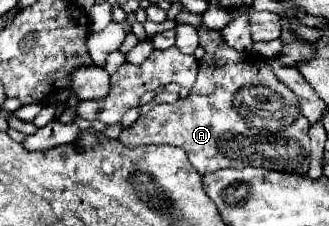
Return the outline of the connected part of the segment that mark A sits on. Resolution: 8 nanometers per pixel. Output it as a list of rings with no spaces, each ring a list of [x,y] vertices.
[[[201,25],[197,31],[199,45],[205,49],[205,55],[199,63],[199,75],[195,85],[191,87],[189,97],[179,99],[171,105],[155,105],[145,117],[139,117],[131,129],[121,131],[119,141],[129,149],[141,145],[181,147],[199,175],[215,173],[225,167],[263,167],[305,175],[309,169],[309,121],[301,115],[293,91],[275,77],[273,69],[269,67],[269,63],[265,63],[265,59],[251,53],[239,53],[225,45],[221,31],[207,29],[205,25]]]

